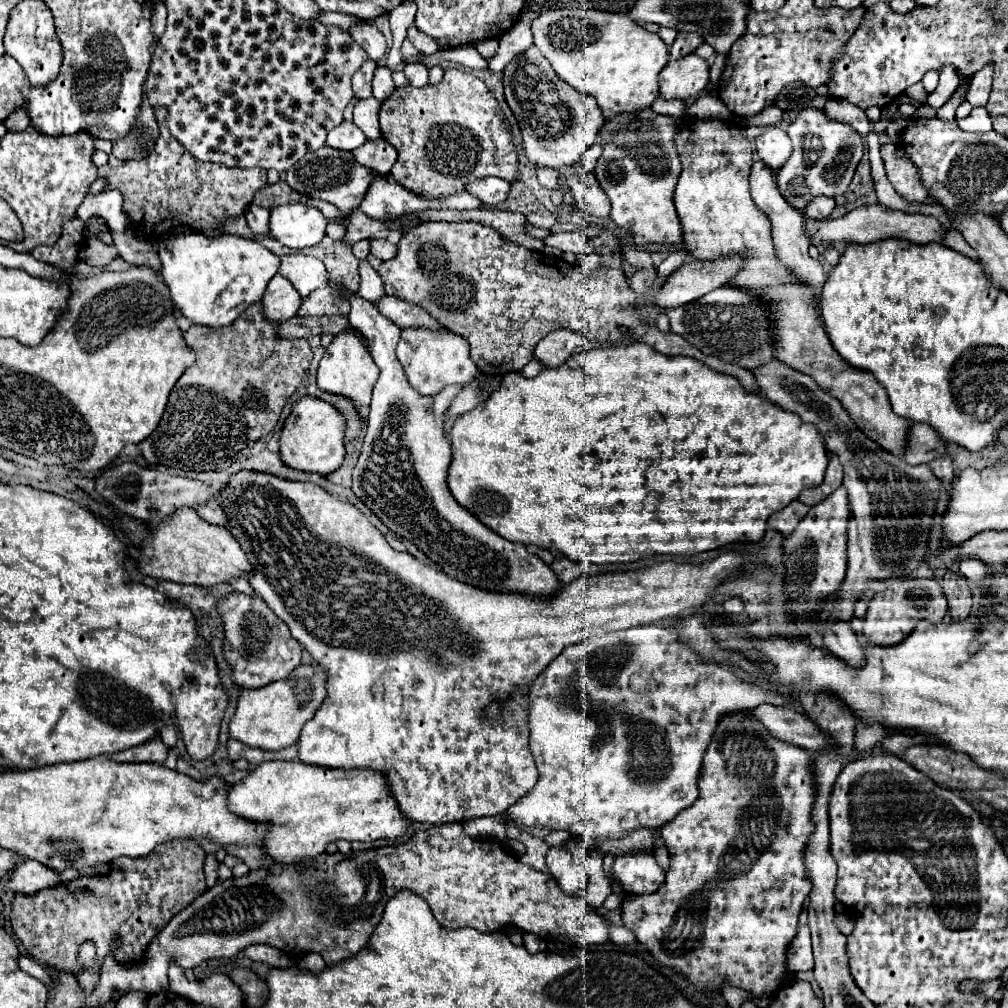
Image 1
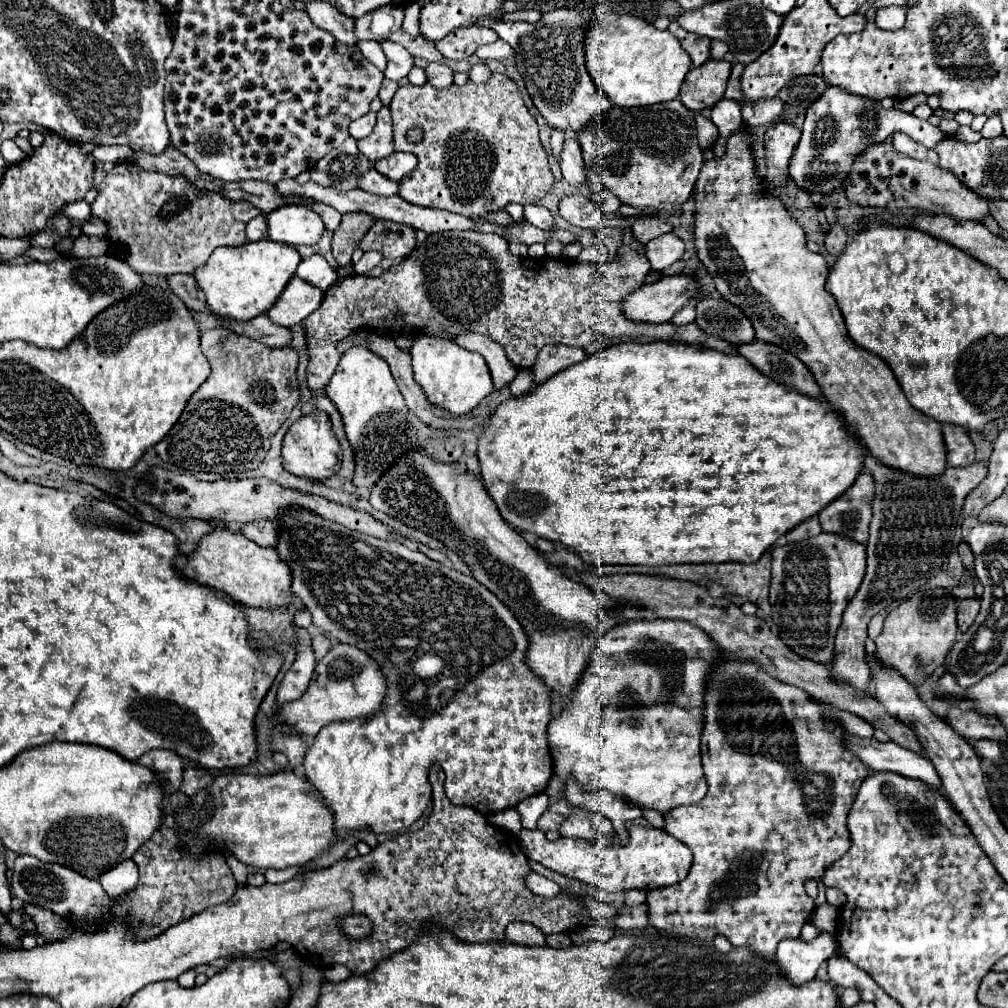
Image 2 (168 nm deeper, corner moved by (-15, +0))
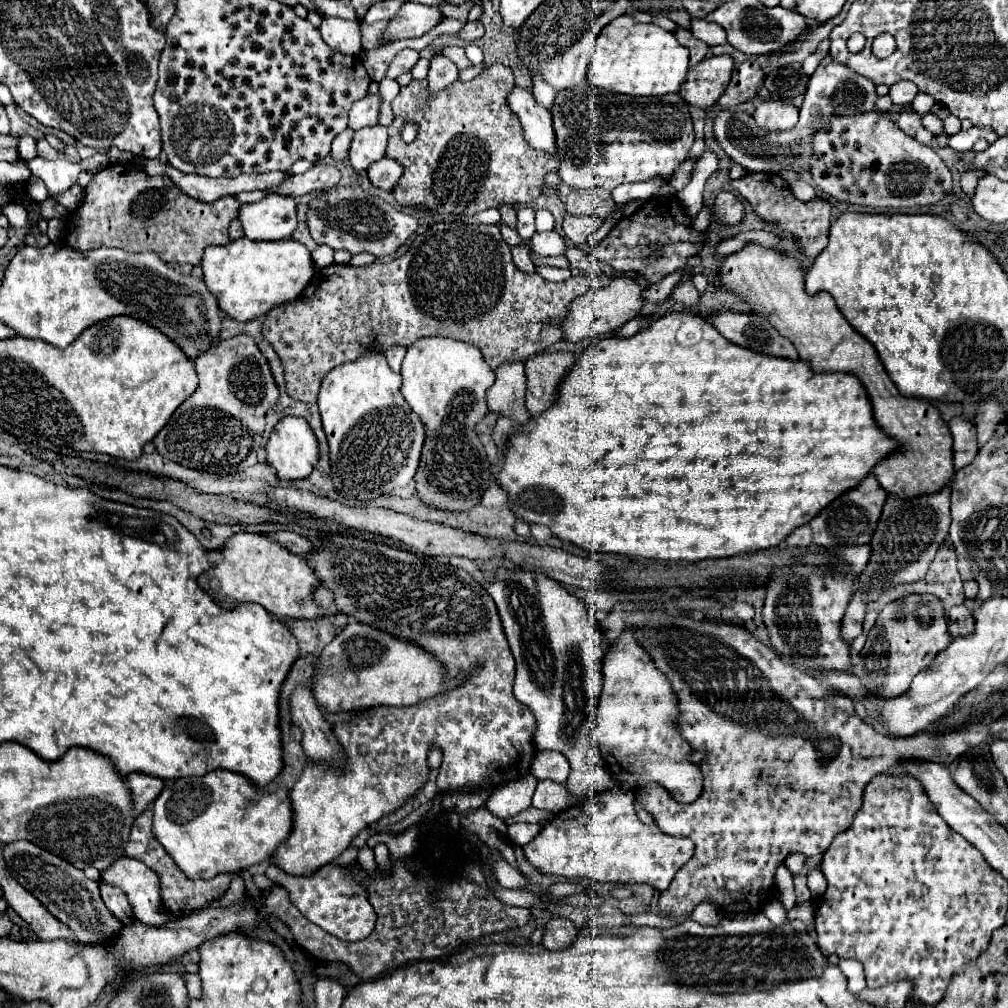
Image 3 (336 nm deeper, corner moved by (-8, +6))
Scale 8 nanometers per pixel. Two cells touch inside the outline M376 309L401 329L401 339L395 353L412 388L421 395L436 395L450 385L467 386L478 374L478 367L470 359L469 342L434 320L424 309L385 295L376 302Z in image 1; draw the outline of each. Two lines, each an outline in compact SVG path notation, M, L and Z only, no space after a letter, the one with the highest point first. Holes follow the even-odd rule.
M390 295L382 296L376 302L376 309L400 329L423 327L435 330L441 327L441 324L434 320L424 309Z
M423 327L401 329L395 353L408 382L421 395L436 395L450 385L465 387L479 374L478 367L470 359L469 342L446 327L435 330Z

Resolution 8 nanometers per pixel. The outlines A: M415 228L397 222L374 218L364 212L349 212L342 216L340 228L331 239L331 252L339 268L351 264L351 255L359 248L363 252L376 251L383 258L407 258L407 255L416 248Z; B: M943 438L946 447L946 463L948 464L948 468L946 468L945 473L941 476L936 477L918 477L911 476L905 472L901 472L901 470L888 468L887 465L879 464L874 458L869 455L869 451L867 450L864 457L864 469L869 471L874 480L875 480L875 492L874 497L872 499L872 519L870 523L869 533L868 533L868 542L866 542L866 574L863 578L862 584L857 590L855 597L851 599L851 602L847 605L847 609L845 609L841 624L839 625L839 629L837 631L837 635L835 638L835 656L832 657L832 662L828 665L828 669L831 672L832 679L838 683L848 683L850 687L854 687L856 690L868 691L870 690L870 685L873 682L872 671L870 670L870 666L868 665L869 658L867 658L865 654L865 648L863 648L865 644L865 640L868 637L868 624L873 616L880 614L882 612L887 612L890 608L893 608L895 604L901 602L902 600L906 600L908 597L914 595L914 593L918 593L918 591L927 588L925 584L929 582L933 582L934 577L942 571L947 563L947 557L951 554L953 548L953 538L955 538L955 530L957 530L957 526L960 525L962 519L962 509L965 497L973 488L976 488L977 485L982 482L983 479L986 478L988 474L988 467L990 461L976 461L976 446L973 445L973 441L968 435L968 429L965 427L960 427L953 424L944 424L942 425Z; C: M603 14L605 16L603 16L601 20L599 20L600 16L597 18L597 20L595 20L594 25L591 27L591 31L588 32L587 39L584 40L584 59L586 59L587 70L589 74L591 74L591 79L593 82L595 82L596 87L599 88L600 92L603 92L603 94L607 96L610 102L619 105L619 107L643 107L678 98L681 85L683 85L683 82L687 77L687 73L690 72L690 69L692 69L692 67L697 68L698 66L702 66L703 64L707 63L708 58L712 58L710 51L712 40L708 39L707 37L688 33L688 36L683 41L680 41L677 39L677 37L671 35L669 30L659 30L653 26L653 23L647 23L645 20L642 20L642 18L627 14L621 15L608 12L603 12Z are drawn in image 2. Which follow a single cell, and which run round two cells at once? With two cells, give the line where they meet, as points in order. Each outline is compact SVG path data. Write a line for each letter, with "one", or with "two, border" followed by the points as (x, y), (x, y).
A: two, border (374, 218), (357, 241), (358, 247)
B: two, border (976, 461), (968, 465), (948, 467)
C: two, border (681, 41), (680, 45), (690, 57), (692, 66)

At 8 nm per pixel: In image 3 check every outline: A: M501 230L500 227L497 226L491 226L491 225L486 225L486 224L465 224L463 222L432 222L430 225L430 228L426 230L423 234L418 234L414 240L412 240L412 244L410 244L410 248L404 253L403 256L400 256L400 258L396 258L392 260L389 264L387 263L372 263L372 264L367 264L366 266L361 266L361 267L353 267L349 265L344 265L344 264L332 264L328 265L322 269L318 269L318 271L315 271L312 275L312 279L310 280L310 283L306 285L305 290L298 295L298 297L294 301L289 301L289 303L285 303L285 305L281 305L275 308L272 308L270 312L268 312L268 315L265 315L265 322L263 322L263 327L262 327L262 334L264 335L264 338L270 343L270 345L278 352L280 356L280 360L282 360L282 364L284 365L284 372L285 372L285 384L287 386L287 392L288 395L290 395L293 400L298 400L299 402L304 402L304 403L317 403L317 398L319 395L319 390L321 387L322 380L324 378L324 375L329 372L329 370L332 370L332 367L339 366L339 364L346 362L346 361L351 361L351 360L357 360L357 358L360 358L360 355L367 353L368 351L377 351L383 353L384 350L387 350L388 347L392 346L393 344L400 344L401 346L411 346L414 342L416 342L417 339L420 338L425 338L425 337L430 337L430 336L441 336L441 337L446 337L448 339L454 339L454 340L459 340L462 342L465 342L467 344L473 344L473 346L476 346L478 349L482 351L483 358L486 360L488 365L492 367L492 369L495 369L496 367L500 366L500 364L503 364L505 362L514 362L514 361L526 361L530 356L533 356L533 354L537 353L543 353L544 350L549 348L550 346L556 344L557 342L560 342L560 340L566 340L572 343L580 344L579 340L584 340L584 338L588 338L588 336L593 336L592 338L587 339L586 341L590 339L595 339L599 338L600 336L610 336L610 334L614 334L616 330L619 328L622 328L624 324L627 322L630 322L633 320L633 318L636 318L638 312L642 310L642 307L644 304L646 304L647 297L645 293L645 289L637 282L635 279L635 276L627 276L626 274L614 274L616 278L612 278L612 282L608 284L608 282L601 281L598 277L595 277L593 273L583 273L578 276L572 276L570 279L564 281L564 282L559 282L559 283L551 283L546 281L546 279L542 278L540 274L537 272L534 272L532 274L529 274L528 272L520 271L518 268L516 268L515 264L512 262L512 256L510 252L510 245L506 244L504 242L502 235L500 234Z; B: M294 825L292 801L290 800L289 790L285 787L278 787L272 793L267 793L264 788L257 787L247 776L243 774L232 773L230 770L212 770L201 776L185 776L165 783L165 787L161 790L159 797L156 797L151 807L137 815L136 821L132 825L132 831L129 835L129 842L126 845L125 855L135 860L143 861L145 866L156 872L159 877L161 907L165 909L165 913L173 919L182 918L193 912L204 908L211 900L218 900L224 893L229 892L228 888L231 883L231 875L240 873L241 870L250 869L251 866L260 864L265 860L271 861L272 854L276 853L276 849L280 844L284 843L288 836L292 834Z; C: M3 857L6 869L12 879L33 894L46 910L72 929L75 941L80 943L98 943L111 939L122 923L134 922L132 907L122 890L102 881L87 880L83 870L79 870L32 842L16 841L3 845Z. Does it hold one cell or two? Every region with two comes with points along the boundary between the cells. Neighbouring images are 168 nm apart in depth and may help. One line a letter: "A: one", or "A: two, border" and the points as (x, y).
A: two, border (605, 283), (588, 290), (572, 303), (561, 323), (563, 339)
B: two, border (151, 807), (151, 830), (154, 837), (189, 877), (208, 878), (221, 872), (231, 874)
C: two, border (99, 881), (99, 892), (103, 904), (123, 922)

